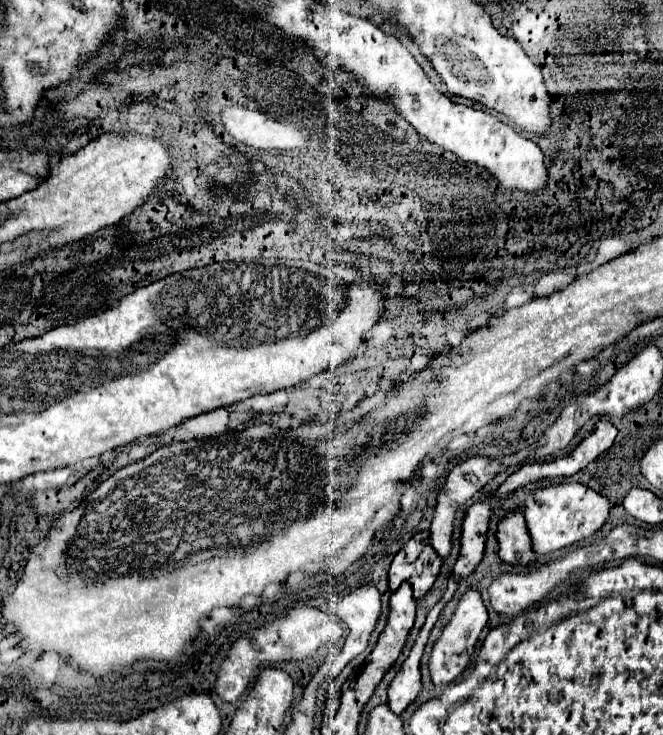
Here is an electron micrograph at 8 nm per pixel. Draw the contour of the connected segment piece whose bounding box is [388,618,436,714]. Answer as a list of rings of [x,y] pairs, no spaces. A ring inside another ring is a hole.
[[[426,618],[408,658],[402,662],[398,674],[390,682],[388,706],[396,714],[402,714],[406,710],[406,706],[416,700],[416,696],[422,688],[422,684],[420,684],[420,658],[422,658],[422,652],[424,652],[424,646],[426,646],[426,640],[428,640],[428,634],[430,634],[434,622],[436,622],[436,618]]]

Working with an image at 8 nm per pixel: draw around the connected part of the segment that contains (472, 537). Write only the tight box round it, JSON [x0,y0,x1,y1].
[452,502,490,578]

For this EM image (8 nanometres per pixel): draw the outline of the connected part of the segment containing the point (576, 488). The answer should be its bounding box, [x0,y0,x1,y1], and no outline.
[524,484,608,554]

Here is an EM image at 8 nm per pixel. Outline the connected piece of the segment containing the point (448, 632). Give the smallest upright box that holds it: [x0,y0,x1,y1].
[428,588,488,686]

